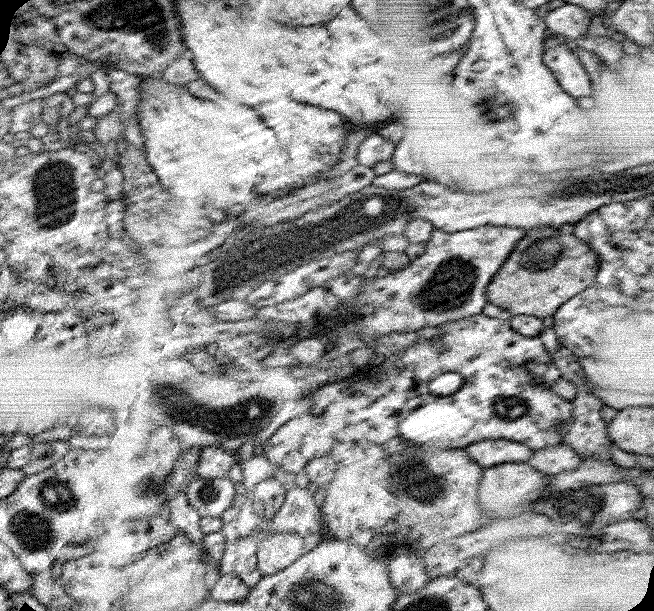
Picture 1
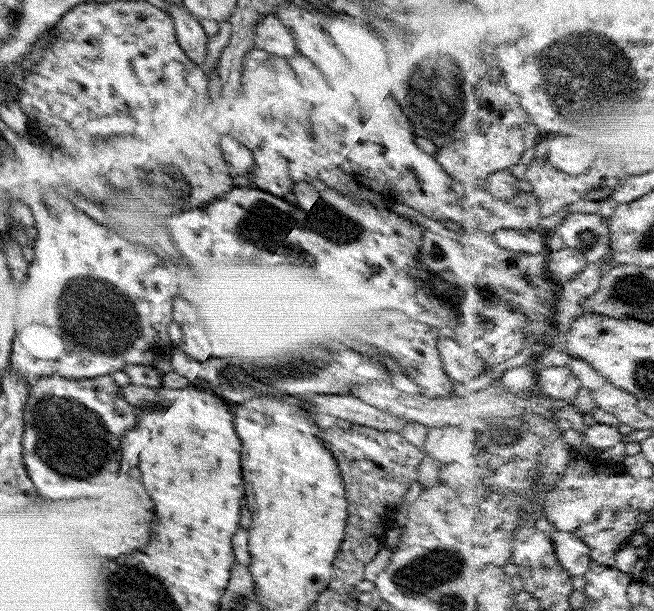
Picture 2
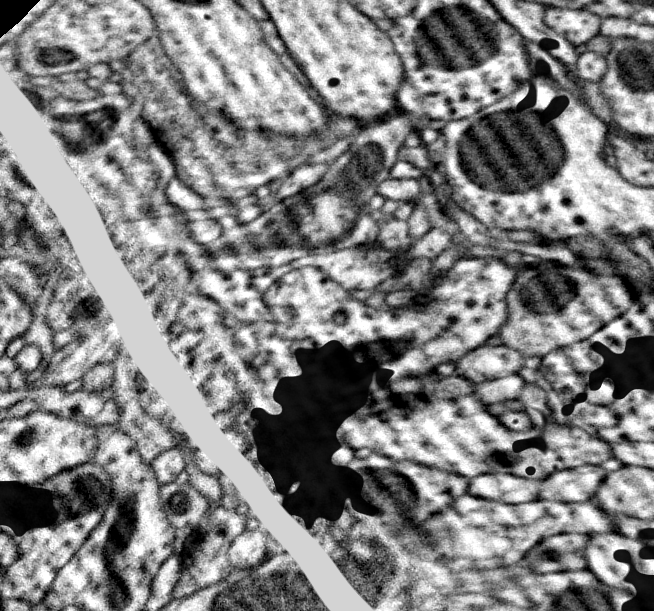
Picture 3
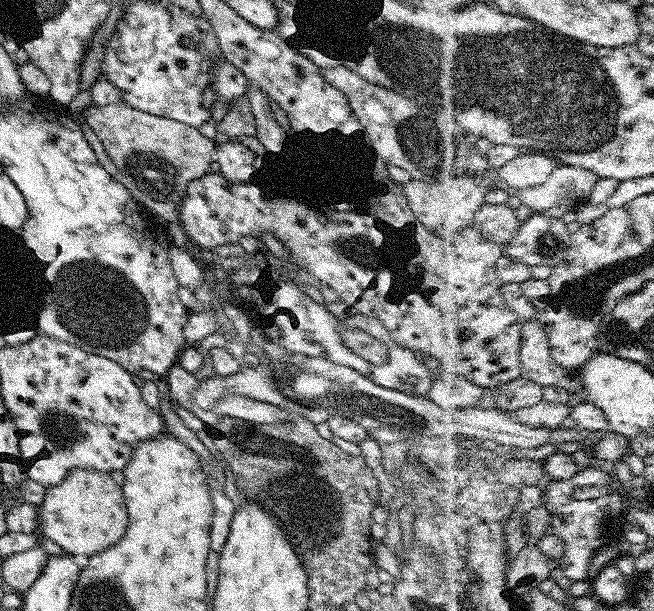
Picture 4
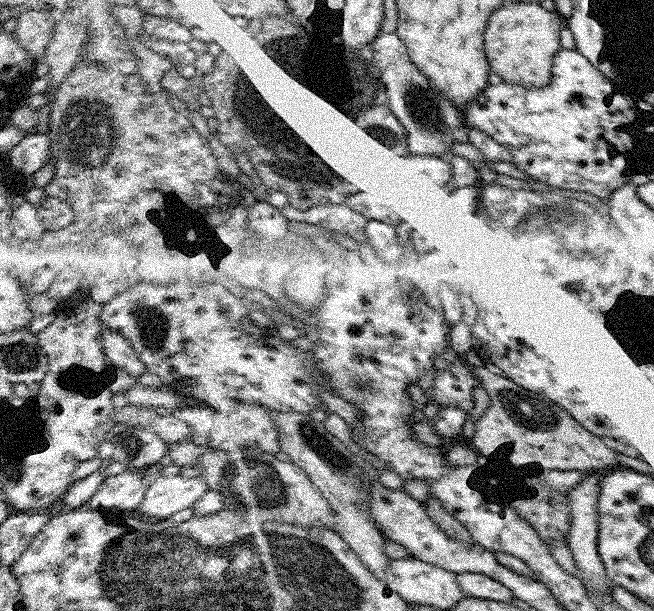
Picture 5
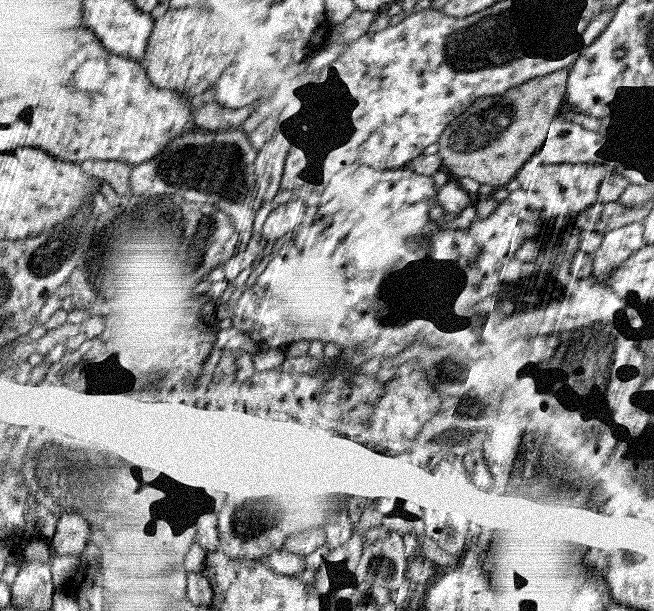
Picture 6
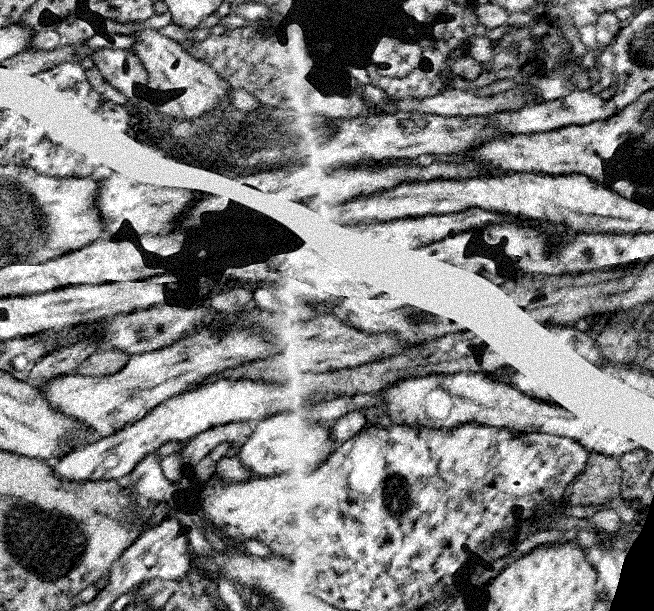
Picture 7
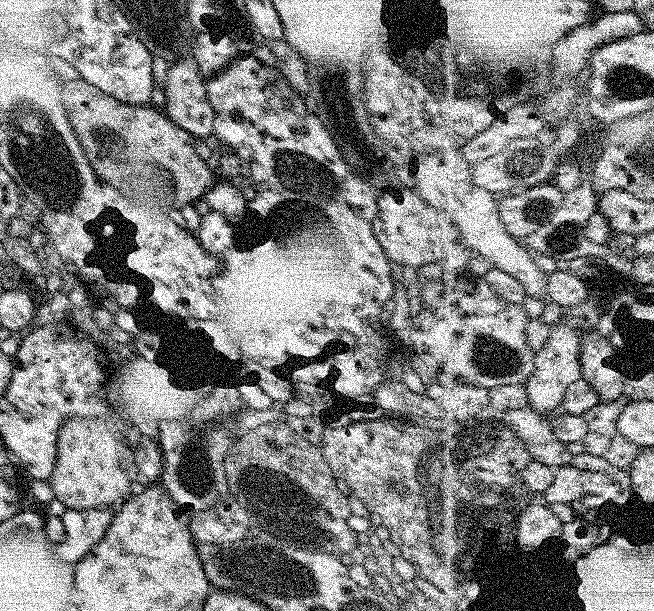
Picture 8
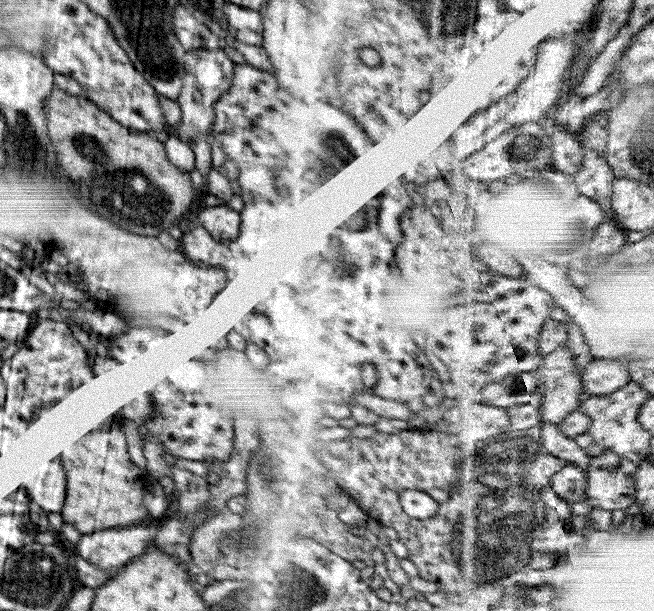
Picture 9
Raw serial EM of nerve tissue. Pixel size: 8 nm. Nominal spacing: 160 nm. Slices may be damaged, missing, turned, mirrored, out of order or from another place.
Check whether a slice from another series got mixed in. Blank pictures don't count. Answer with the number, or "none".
7

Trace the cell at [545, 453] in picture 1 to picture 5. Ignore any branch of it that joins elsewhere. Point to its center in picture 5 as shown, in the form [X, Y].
[482, 586]

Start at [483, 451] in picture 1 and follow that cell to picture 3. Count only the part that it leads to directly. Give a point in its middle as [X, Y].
[507, 488]

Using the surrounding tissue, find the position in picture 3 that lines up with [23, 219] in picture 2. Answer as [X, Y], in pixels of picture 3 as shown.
[629, 174]

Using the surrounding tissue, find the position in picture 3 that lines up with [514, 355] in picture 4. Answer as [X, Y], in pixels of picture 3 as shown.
[139, 397]

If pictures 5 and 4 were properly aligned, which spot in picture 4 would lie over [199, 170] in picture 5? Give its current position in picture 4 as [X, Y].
[391, 477]

